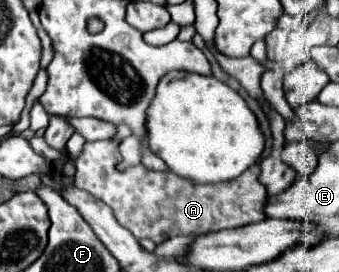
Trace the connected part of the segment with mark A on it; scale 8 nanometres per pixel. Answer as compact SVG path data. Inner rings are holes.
M86 142L76 160L74 186L108 204L114 218L138 240L150 238L160 244L170 236L192 236L224 228L240 228L266 218L262 214L262 204L268 192L260 182L258 164L248 168L244 176L224 184L192 184L172 172L146 170L142 164L120 170L118 164L120 154L116 142ZM148 192L152 192L152 196L148 196ZM148 200L152 200L152 204L148 204Z

